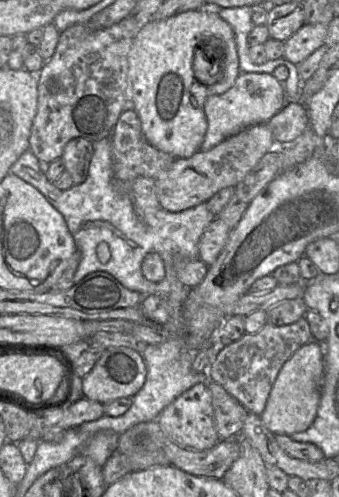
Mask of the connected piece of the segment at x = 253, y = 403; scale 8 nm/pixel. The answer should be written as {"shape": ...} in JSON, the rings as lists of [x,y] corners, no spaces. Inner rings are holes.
{"shape":[[[305,316],[289,325],[274,326],[273,324],[266,323],[257,333],[245,333],[239,340],[216,348],[213,362],[207,370],[208,382],[219,384],[248,412],[260,416],[265,409],[273,384],[283,365],[300,347],[311,341],[315,340]]]}

